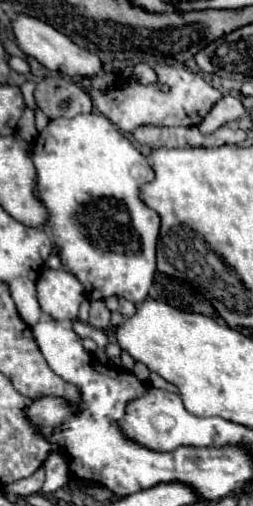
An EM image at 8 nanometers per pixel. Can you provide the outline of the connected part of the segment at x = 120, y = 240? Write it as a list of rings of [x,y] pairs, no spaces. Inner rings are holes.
[[[91,112],[91,114],[79,114],[75,118],[55,118],[55,120],[51,120],[47,124],[47,128],[37,134],[37,138],[33,142],[33,166],[37,170],[37,186],[39,186],[41,202],[47,208],[47,214],[49,214],[47,230],[53,238],[53,244],[55,244],[57,254],[61,258],[61,268],[67,270],[69,274],[73,274],[75,278],[79,278],[89,300],[107,300],[109,296],[117,296],[117,298],[125,298],[133,304],[141,304],[147,298],[149,288],[151,288],[153,278],[155,278],[155,246],[157,246],[157,236],[159,236],[159,216],[157,216],[157,212],[147,208],[139,198],[139,186],[153,178],[153,168],[149,166],[149,162],[115,128],[115,124],[111,124],[111,120],[107,120],[99,112]]]

